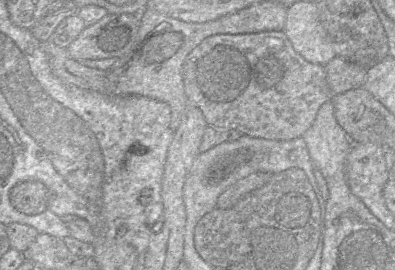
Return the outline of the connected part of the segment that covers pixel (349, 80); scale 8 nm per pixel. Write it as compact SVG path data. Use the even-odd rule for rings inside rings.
M341 57L329 61L324 70L332 95L362 86L367 75L367 68Z

